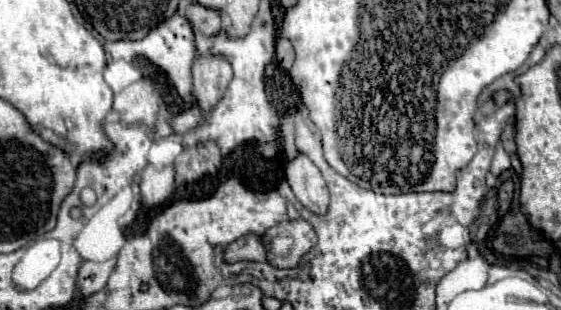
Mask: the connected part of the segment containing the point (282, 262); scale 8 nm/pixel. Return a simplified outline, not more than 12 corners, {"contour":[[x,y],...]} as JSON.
{"contour":[[302,218],[288,220],[264,234],[290,234],[286,256],[270,254],[278,268],[294,268],[302,254],[318,240],[314,228]]}

